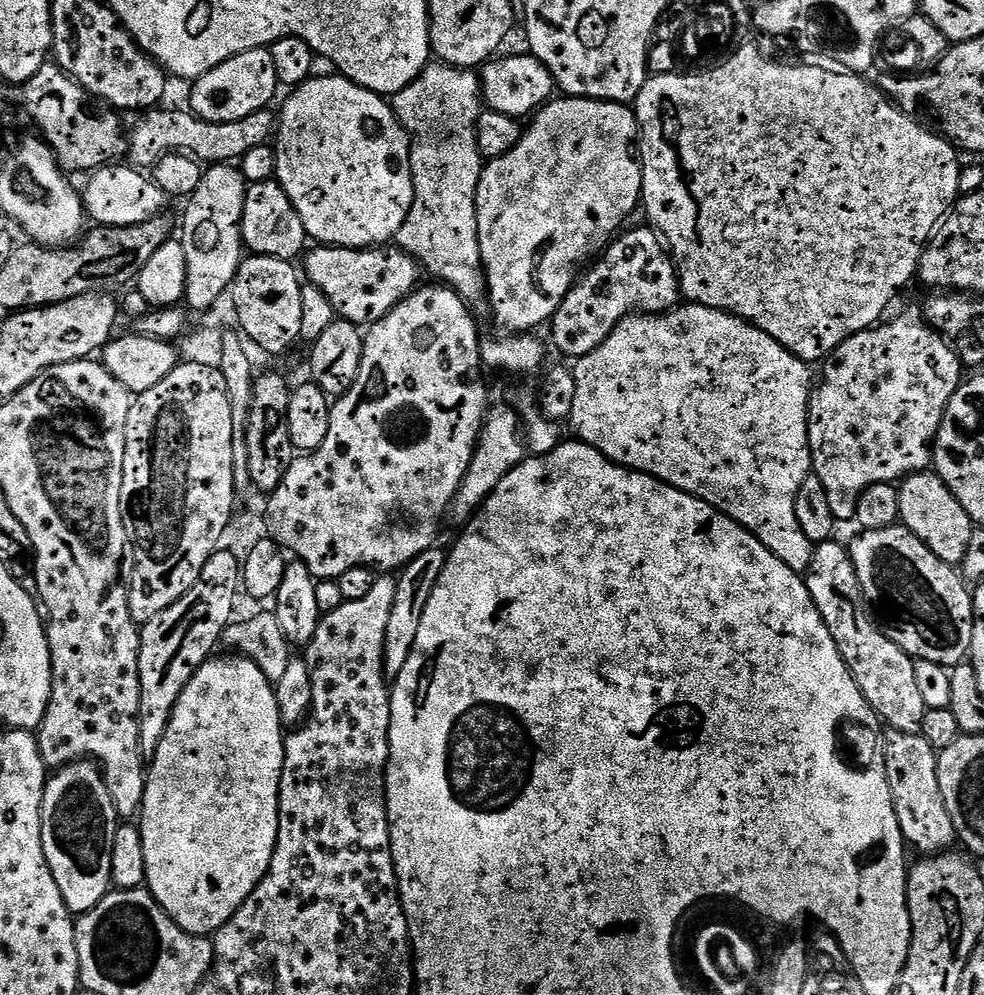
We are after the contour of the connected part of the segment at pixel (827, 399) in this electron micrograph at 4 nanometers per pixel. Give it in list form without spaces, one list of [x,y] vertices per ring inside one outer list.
[[[908,308],[901,316],[896,316],[892,321],[881,322],[864,332],[854,334],[846,338],[823,361],[824,384],[817,383],[808,402],[808,449],[812,451],[812,472],[822,478],[822,486],[826,486],[826,498],[830,498],[830,510],[834,510],[837,521],[852,520],[856,516],[856,507],[860,504],[860,495],[867,488],[875,489],[882,483],[903,481],[905,476],[911,476],[913,472],[925,471],[933,463],[934,445],[936,435],[940,429],[940,423],[944,417],[946,406],[950,398],[954,398],[961,383],[956,380],[956,362],[959,360],[956,349],[944,339],[939,331],[936,332],[924,321],[924,316],[916,308]]]

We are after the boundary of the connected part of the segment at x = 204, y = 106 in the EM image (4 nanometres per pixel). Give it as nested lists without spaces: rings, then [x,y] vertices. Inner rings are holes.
[[[268,48],[246,50],[202,74],[191,85],[191,111],[210,123],[234,123],[249,118],[256,111],[267,109],[276,96],[278,88],[274,58]]]

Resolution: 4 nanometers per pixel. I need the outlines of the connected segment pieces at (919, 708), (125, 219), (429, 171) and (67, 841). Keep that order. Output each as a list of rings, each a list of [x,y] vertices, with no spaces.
[[[830,539],[824,544],[815,545],[806,573],[812,600],[822,614],[854,682],[858,682],[858,690],[862,690],[866,702],[876,711],[877,717],[883,723],[885,720],[889,729],[919,733],[926,709],[922,693],[918,691],[918,677],[914,675],[916,661],[885,634],[872,605],[864,597],[851,551],[845,545],[843,548],[836,543],[835,539]]]
[[[120,162],[95,169],[87,177],[88,185],[82,188],[82,199],[87,215],[96,219],[97,225],[106,228],[125,228],[146,222],[165,211],[166,197],[155,179],[143,176],[135,167],[123,168]]]
[[[443,62],[429,63],[419,78],[410,82],[400,93],[391,97],[390,103],[400,124],[407,130],[412,142],[412,181],[414,202],[402,230],[398,230],[395,243],[407,252],[425,273],[437,276],[437,281],[452,288],[469,306],[485,303],[488,281],[480,257],[478,218],[476,217],[476,191],[480,181],[482,157],[476,141],[476,123],[482,111],[482,80],[475,71],[454,68]]]
[[[92,762],[66,764],[62,768],[55,769],[49,775],[47,784],[44,785],[40,825],[42,826],[42,850],[46,854],[46,862],[54,874],[54,882],[58,882],[58,890],[69,912],[83,914],[94,906],[98,906],[98,902],[102,902],[102,898],[107,896],[113,887],[112,851],[118,829],[116,807],[110,798],[110,790],[104,781],[103,771]]]

